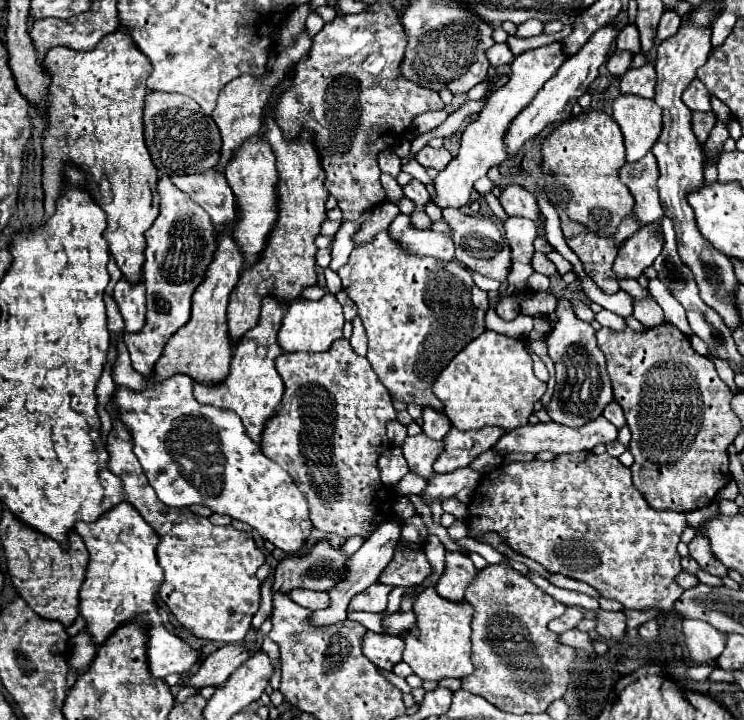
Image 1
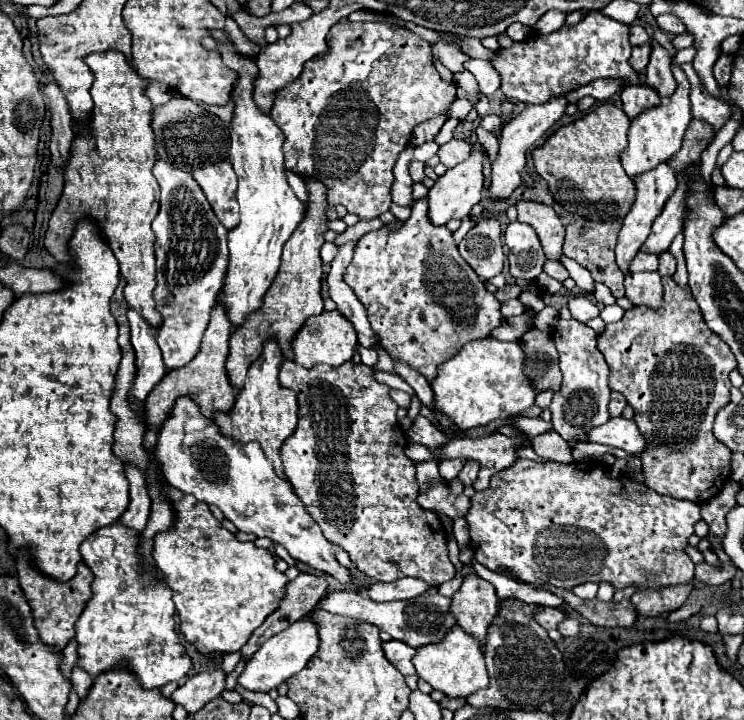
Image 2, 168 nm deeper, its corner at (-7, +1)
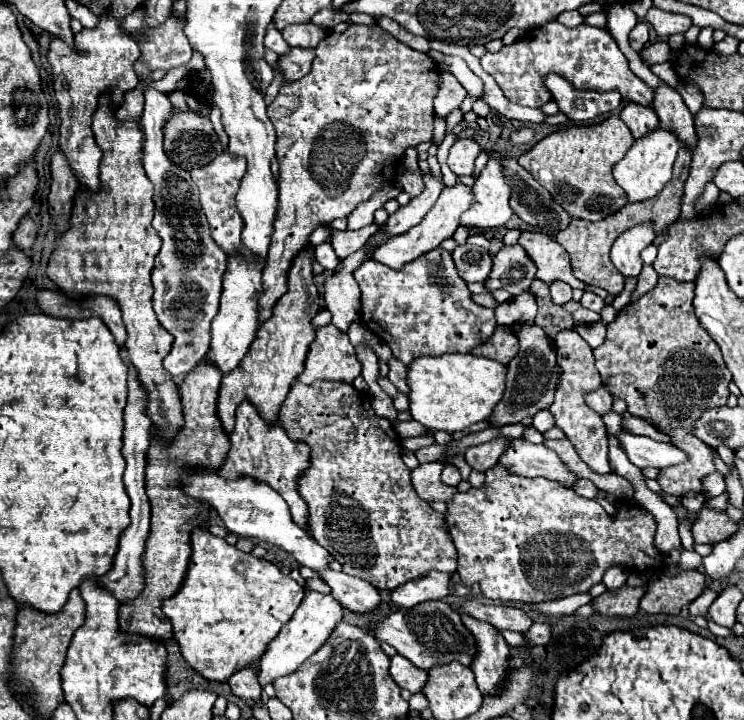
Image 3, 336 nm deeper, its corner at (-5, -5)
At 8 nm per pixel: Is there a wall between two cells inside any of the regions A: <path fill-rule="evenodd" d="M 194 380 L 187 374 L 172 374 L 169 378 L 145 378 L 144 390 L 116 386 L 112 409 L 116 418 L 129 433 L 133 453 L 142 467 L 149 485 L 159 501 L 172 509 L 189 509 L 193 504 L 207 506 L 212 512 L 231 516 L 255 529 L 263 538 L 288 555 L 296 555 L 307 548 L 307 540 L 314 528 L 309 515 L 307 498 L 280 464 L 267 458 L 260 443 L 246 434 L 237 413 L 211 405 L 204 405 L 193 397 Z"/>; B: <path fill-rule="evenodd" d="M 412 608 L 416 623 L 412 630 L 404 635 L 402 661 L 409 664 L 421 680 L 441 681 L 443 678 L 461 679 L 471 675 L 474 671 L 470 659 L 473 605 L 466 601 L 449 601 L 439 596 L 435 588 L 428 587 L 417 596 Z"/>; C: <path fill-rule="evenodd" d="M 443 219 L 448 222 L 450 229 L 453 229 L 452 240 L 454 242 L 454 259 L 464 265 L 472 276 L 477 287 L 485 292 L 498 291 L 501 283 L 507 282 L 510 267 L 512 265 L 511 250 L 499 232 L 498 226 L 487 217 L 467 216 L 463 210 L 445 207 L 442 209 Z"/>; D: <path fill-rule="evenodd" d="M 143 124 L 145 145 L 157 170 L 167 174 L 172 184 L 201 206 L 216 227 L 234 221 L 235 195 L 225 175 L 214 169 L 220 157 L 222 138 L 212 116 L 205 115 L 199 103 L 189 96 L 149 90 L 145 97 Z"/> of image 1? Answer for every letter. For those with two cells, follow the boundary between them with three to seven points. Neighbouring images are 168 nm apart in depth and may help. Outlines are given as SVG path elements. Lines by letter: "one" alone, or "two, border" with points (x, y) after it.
A: one
B: one
C: two, border (467, 269), (470, 268), (492, 279), (496, 279), (500, 283)
D: two, border (213, 169), (190, 174), (168, 175)

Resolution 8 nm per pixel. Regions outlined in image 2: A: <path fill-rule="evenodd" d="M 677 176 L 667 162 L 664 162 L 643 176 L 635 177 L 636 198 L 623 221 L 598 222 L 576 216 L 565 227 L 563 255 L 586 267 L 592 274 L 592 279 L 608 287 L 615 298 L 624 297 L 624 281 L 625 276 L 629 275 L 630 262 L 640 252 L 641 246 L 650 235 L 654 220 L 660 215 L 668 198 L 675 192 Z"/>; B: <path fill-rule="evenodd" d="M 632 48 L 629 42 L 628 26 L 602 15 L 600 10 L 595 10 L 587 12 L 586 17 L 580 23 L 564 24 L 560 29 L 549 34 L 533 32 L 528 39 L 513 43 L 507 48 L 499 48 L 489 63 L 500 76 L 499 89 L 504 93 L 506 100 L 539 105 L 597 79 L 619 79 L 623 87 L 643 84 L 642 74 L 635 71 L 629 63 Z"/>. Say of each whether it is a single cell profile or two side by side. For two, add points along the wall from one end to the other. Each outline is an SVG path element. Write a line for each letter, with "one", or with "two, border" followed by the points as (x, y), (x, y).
A: two, border (622, 221), (614, 245), (614, 259), (624, 276)
B: one

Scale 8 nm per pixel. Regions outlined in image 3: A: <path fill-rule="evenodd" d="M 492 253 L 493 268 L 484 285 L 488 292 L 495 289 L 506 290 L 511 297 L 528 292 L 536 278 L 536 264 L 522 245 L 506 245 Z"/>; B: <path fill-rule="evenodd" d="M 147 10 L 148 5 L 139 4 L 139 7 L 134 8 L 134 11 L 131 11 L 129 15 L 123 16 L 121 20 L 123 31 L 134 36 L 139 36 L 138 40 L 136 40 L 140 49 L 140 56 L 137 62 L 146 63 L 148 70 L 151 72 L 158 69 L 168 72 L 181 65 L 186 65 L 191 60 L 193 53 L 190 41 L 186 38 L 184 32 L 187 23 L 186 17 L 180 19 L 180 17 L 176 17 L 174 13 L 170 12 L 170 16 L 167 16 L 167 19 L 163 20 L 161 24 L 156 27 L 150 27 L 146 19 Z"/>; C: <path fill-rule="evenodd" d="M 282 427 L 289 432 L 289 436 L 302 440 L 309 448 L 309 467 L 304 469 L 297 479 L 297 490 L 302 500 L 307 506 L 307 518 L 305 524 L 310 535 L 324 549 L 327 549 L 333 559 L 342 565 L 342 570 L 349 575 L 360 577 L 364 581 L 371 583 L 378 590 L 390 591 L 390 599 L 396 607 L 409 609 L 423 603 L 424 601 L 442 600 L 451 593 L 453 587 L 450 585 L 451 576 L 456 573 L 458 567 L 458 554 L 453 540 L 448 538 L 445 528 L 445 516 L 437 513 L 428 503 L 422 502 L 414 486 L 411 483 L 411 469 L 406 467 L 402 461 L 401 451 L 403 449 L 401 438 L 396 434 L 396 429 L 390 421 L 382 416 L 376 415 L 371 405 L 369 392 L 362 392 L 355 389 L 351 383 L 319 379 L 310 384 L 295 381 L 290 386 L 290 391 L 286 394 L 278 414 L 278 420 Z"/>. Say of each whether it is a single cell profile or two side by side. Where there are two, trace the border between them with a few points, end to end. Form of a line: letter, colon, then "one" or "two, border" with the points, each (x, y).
A: one
B: one
C: two, border (450, 576), (445, 572), (429, 571), (423, 576), (398, 585), (391, 592)

